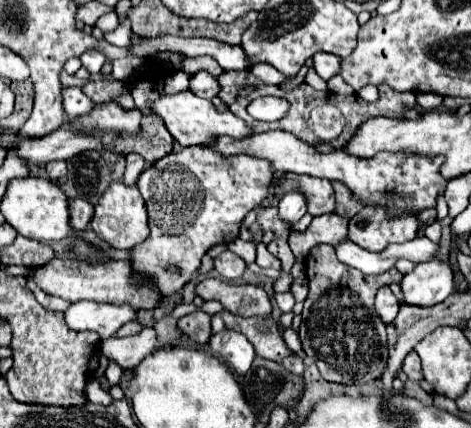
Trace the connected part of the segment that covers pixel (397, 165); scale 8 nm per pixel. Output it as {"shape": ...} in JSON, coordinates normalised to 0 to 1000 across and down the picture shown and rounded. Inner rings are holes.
{"shape":[[[571,306],[533,315],[520,325],[490,325],[490,320],[461,320],[439,339],[444,348],[461,348],[461,357],[486,367],[486,362],[537,362],[567,371],[575,381],[575,400],[584,404],[635,404],[635,409],[665,409],[665,414],[690,414],[690,418],[715,418],[728,423],[754,460],[775,470],[779,479],[809,474],[826,484],[830,498],[890,498],[902,484],[924,484],[924,460],[945,442],[945,418],[932,409],[932,386],[941,367],[898,367],[898,362],[839,362],[839,357],[805,357],[788,371],[749,371],[737,367],[724,348],[682,362],[669,353],[669,343],[643,334],[618,311],[605,306]],[[834,446],[851,456],[843,470],[822,470],[822,451]]]}

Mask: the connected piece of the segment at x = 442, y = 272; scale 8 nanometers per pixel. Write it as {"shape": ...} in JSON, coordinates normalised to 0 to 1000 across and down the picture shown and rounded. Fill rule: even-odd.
{"shape":[[[953,610],[885,614],[873,638],[851,657],[860,708],[915,717],[945,703],[966,680],[966,629]]]}

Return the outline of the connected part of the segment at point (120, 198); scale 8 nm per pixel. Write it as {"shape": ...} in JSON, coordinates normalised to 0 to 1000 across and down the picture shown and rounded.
{"shape":[[[261,418],[257,423],[236,423],[214,465],[202,479],[202,498],[193,512],[193,530],[206,544],[214,563],[244,582],[278,582],[282,572],[299,568],[316,549],[312,530],[312,488],[308,470],[299,460],[299,446],[291,432],[270,432]]]}

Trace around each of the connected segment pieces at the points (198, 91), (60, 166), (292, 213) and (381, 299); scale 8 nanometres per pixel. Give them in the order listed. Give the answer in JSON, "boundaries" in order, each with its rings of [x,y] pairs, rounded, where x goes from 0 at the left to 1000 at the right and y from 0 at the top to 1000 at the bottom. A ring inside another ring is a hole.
{"boundaries":[[[[418,166],[418,171],[410,175],[410,185],[406,185],[401,208],[406,208],[414,222],[431,227],[431,231],[452,231],[452,227],[461,227],[465,213],[469,213],[461,180],[452,180],[444,166]]],[[[113,376],[113,381],[100,381],[100,386],[96,386],[96,400],[100,400],[104,423],[121,428],[130,414],[138,414],[142,386],[138,386],[138,376]]],[[[605,451],[605,460],[592,470],[592,507],[614,526],[626,526],[648,498],[652,498],[652,479],[639,451]]],[[[809,671],[800,680],[800,694],[796,694],[796,727],[805,731],[809,750],[826,755],[843,741],[843,727],[847,727],[847,708],[839,699],[839,689],[830,685],[826,671]]]]}

